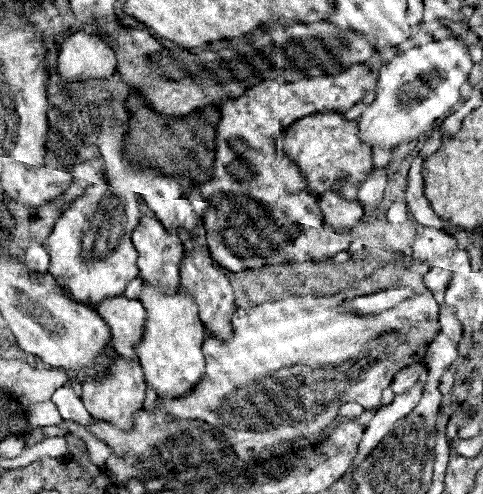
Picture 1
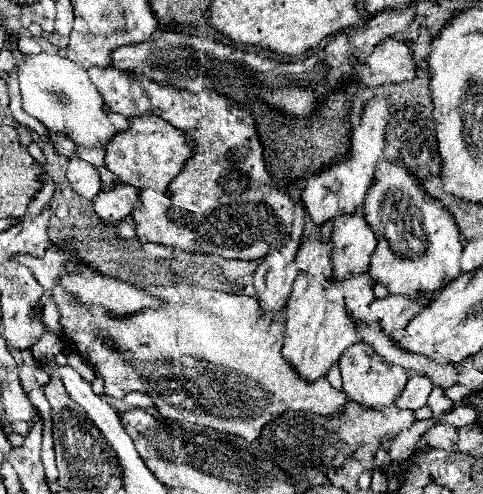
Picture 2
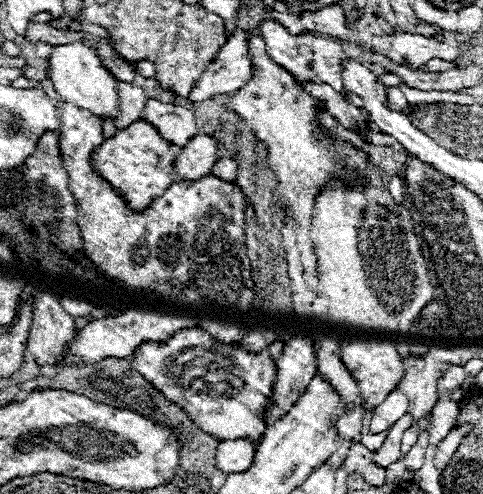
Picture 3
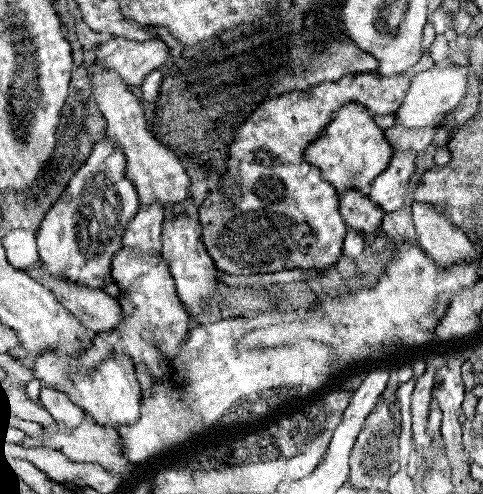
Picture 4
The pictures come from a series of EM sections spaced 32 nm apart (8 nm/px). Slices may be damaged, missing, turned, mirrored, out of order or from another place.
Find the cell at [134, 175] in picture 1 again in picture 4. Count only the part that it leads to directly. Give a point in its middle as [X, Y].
[158, 174]

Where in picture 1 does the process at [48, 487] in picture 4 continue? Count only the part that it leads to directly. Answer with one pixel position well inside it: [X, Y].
[10, 448]

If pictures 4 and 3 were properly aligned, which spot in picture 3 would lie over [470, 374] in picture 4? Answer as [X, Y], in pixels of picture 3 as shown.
[397, 26]

